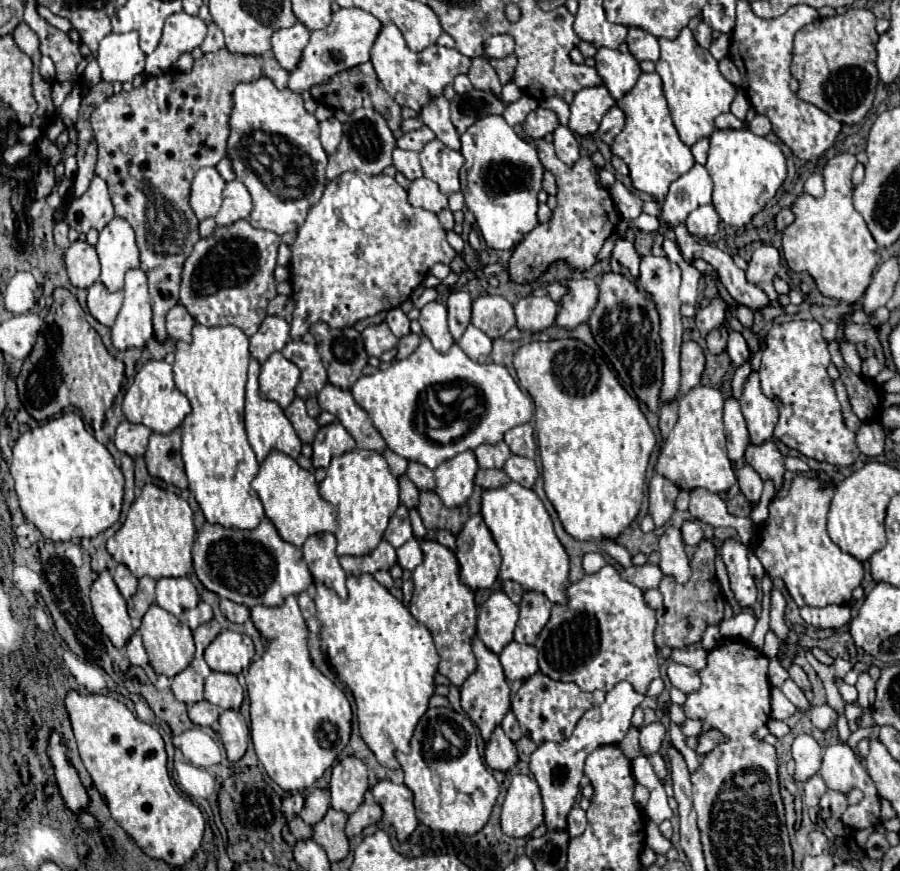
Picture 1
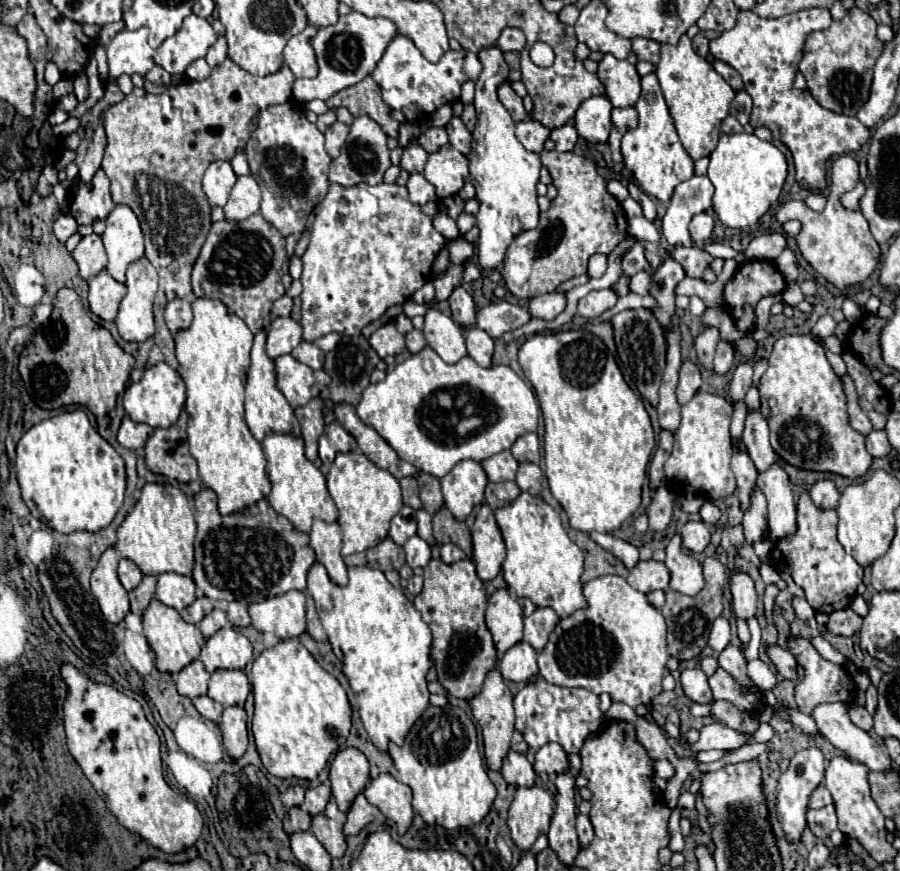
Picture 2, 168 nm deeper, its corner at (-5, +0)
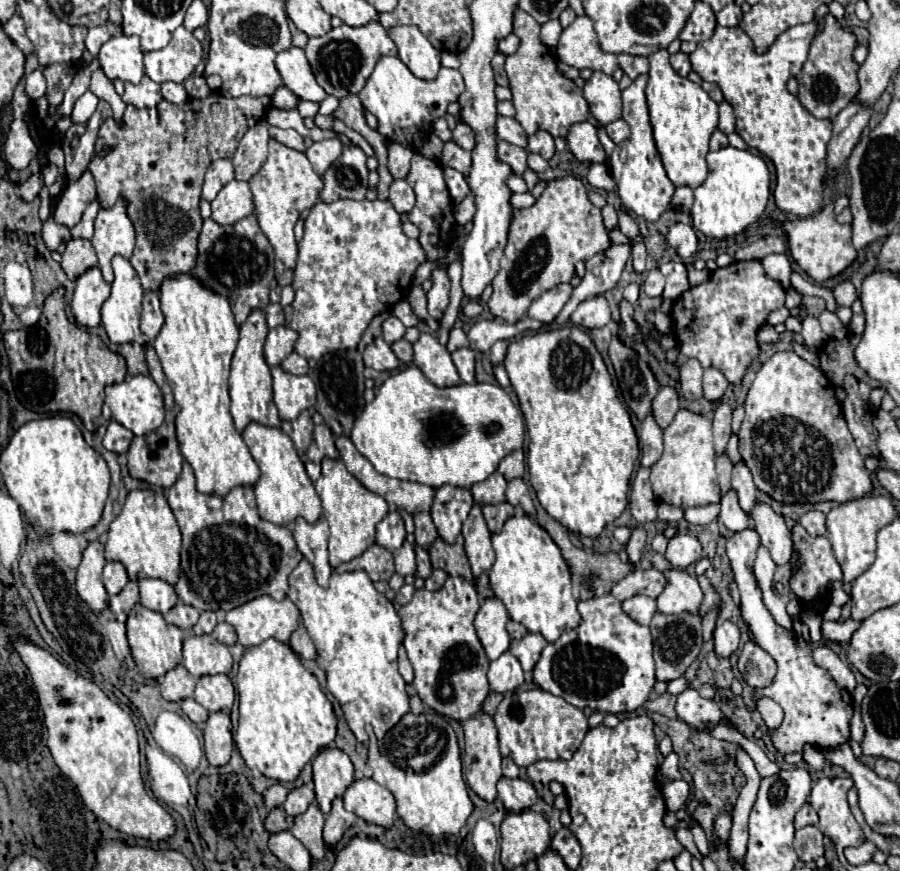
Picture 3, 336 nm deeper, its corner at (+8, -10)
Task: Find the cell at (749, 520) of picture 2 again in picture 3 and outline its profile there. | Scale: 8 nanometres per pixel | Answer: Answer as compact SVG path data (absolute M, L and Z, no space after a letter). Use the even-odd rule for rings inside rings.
M752 528L736 532L726 544L728 558L730 558L730 564L734 570L734 580L738 584L738 592L740 592L742 620L748 624L756 644L760 648L764 648L778 664L778 672L776 672L772 684L754 690L754 694L752 694L754 702L758 702L760 698L772 698L774 702L778 702L782 706L782 710L784 710L782 724L774 730L768 730L774 748L782 756L792 754L792 752L802 752L806 744L820 748L820 750L832 750L832 748L848 742L848 738L850 738L850 720L852 720L852 712L854 712L852 696L846 688L840 688L834 682L834 678L828 674L828 670L814 664L810 642L806 642L794 630L786 630L774 622L772 614L768 612L768 608L762 602L762 590L752 572L752 564L756 560L758 546L760 546L760 538L758 538L756 530L752 530Z

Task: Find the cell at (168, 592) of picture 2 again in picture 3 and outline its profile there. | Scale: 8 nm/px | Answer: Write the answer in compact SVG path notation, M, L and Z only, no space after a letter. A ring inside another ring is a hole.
M144 578L138 582L138 586L140 586L140 604L154 612L166 614L178 600L174 588L164 580Z

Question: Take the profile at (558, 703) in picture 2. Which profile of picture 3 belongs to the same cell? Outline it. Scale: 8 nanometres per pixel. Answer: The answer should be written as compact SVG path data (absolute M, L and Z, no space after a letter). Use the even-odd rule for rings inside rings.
M540 688L524 690L524 692L520 690L508 692L496 708L494 724L498 730L502 756L512 758L516 766L524 766L524 768L528 768L538 760L572 758L576 748L582 744L584 734L588 732L588 720L580 708Z

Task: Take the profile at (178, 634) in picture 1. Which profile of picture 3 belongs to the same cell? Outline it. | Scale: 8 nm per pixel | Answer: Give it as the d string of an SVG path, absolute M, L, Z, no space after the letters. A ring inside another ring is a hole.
M136 604L132 608L132 612L128 614L126 630L128 630L130 654L132 654L134 662L136 662L138 672L144 678L160 678L168 670L172 670L174 666L180 664L180 660L182 660L182 640L184 640L184 632L180 628L176 628L174 624L168 624L162 618L162 614L152 612L152 610L144 608L142 604Z

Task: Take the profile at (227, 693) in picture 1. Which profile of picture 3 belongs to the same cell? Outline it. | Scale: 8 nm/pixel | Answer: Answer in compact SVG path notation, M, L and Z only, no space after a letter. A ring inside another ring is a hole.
M216 674L216 676L202 676L196 682L194 690L194 700L202 704L208 712L218 712L218 710L230 710L234 702L234 686L226 674Z

